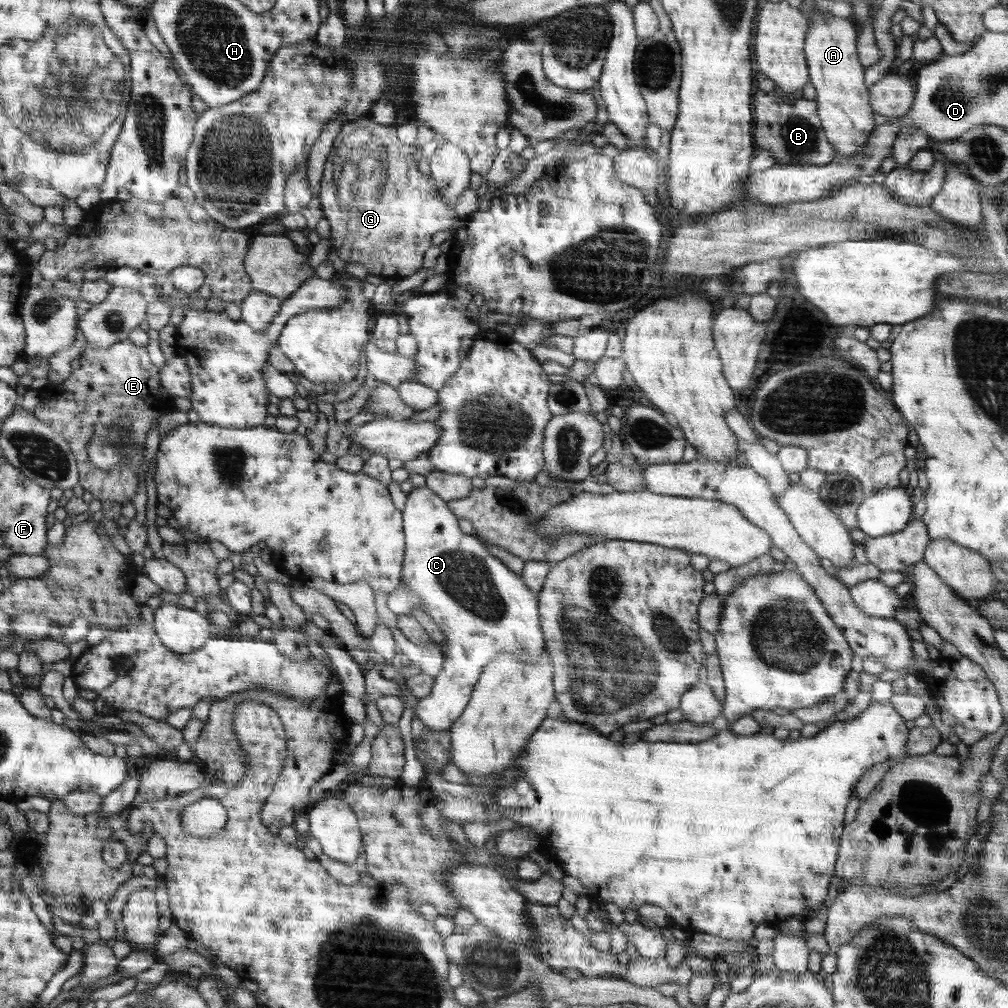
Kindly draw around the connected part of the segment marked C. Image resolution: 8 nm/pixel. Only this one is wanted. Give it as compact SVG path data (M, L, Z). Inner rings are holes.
M414 486L412 491L407 494L407 500L403 513L404 528L406 529L406 558L404 559L402 579L400 583L404 583L411 590L411 593L414 593L417 596L421 610L430 614L430 616L434 619L434 622L436 622L436 624L440 627L440 630L446 634L446 643L442 644L441 649L444 656L442 671L440 672L440 675L435 678L435 684L432 688L431 695L418 700L416 715L418 715L418 718L420 718L422 723L426 726L426 731L432 729L444 731L450 729L455 723L455 720L458 719L460 715L463 715L463 712L467 709L467 705L471 701L471 696L479 683L485 668L490 665L492 661L497 659L499 655L509 652L510 654L513 654L513 656L519 656L520 662L526 661L528 662L528 665L530 665L530 663L538 663L538 661L540 661L540 657L543 655L547 641L543 633L543 627L539 621L538 595L527 587L520 574L506 568L506 566L502 564L501 560L492 556L485 547L486 543L484 543L480 537L476 538L474 533L466 534L460 530L460 518L451 511L451 507L447 504L447 501L445 501L443 497L440 497L437 493L432 492L432 489L429 489L428 487Z

